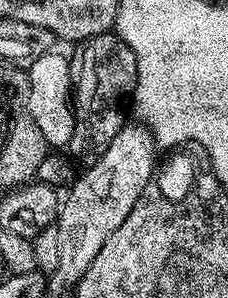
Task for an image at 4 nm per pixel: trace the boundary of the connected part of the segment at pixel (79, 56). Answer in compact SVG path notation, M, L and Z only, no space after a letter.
M112 32L85 39L73 50L69 58L75 123L67 149L78 164L88 167L101 159L109 142L125 125L120 105L123 97L128 98L134 92L136 58L133 51Z

